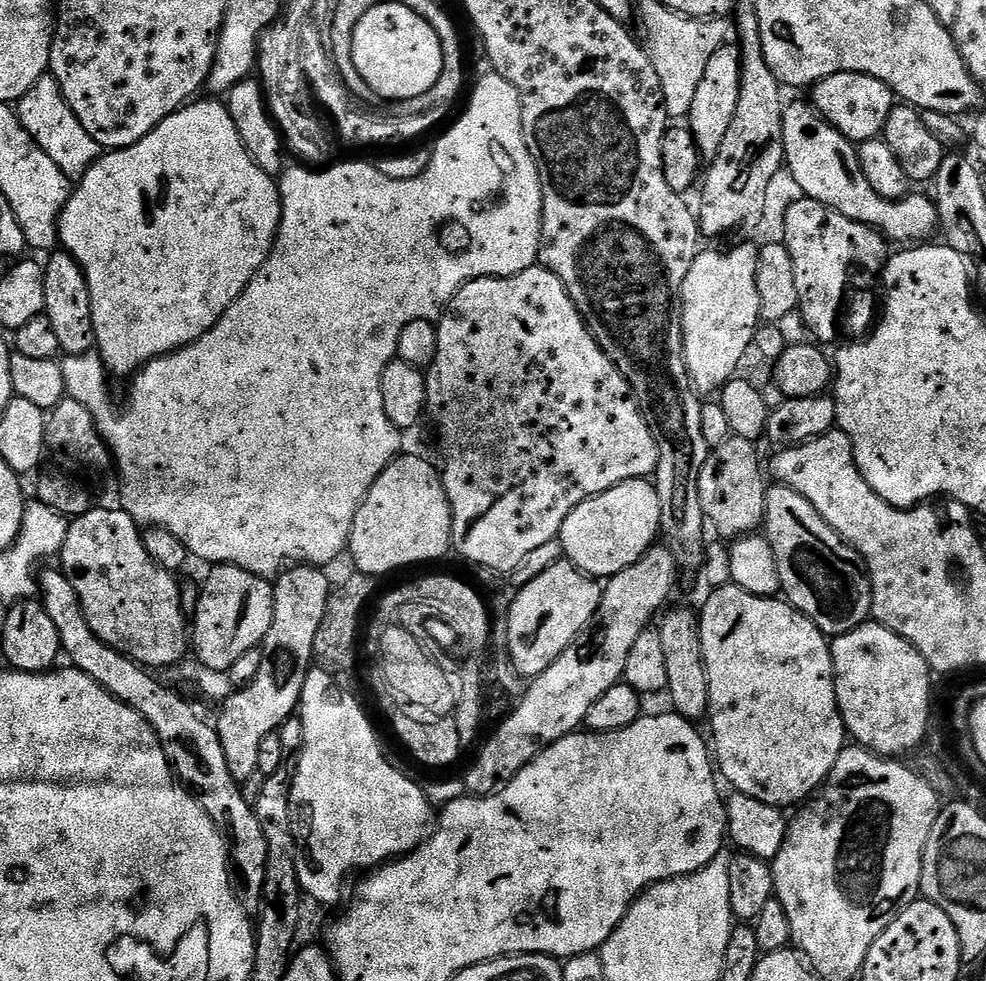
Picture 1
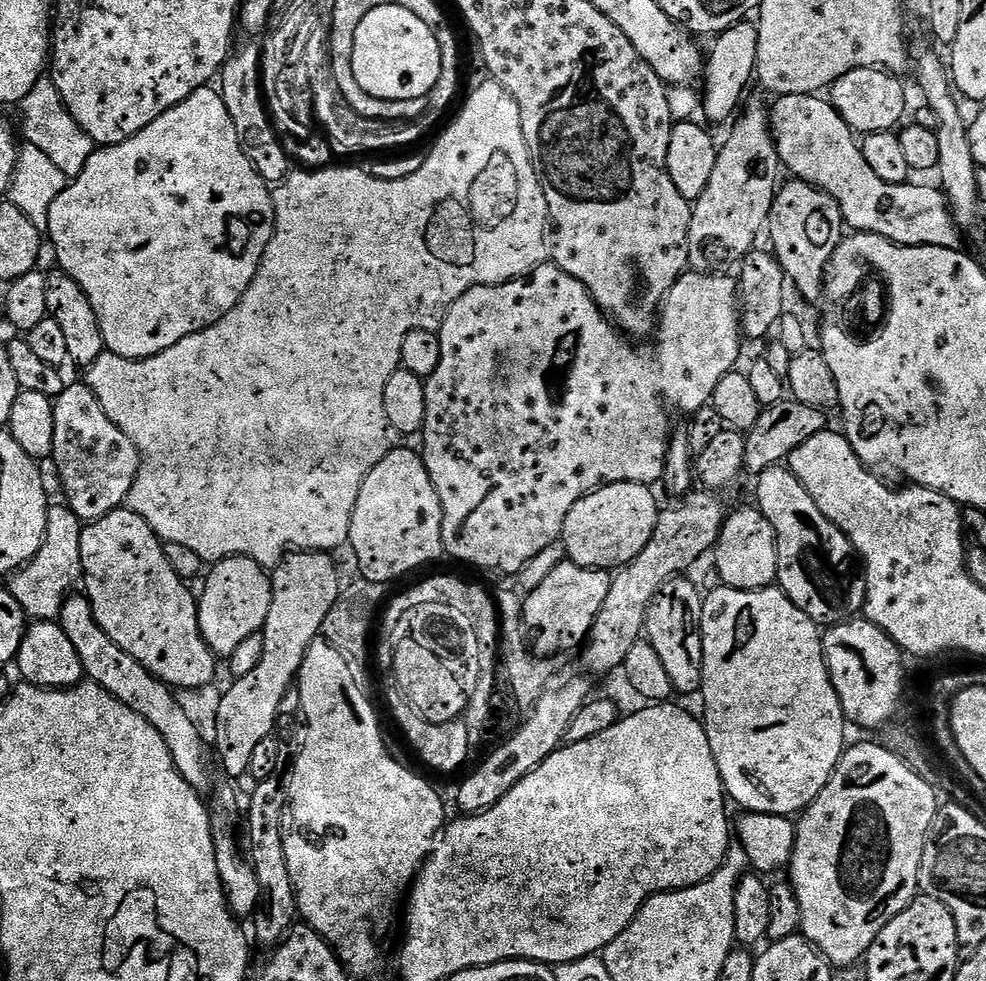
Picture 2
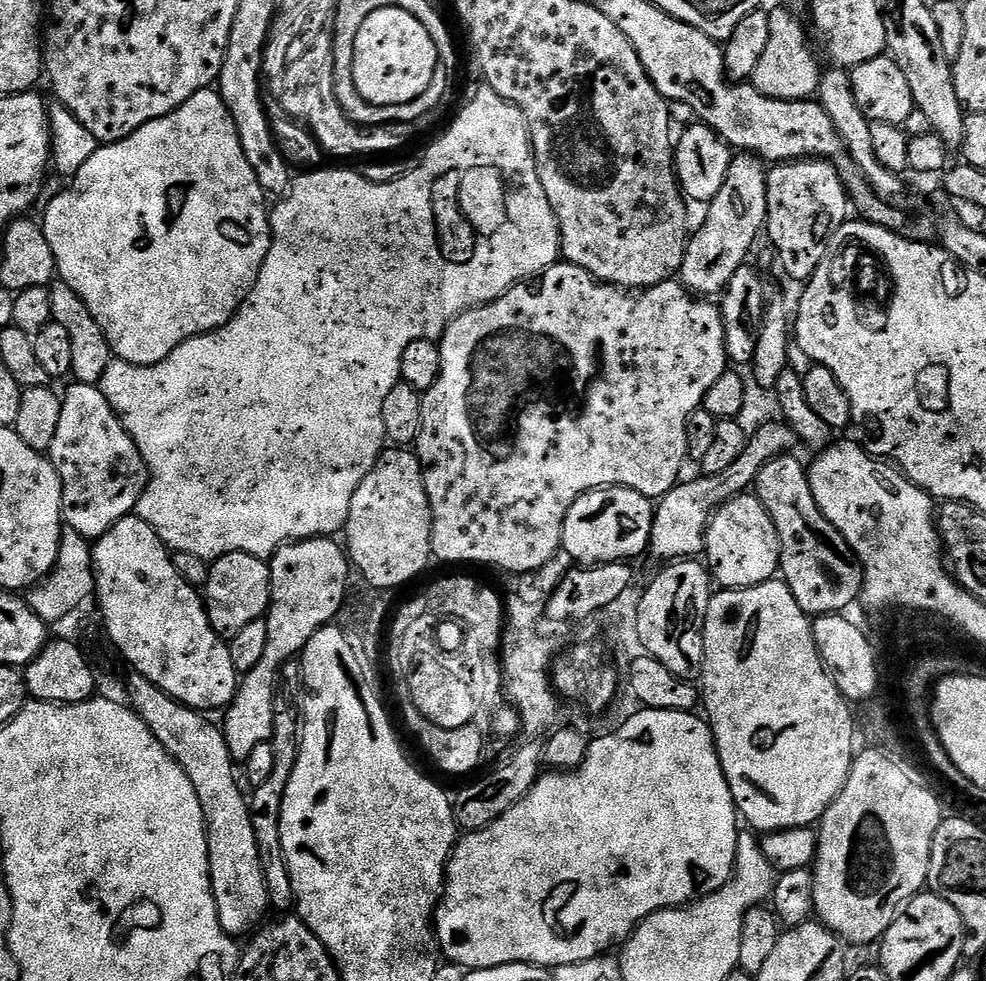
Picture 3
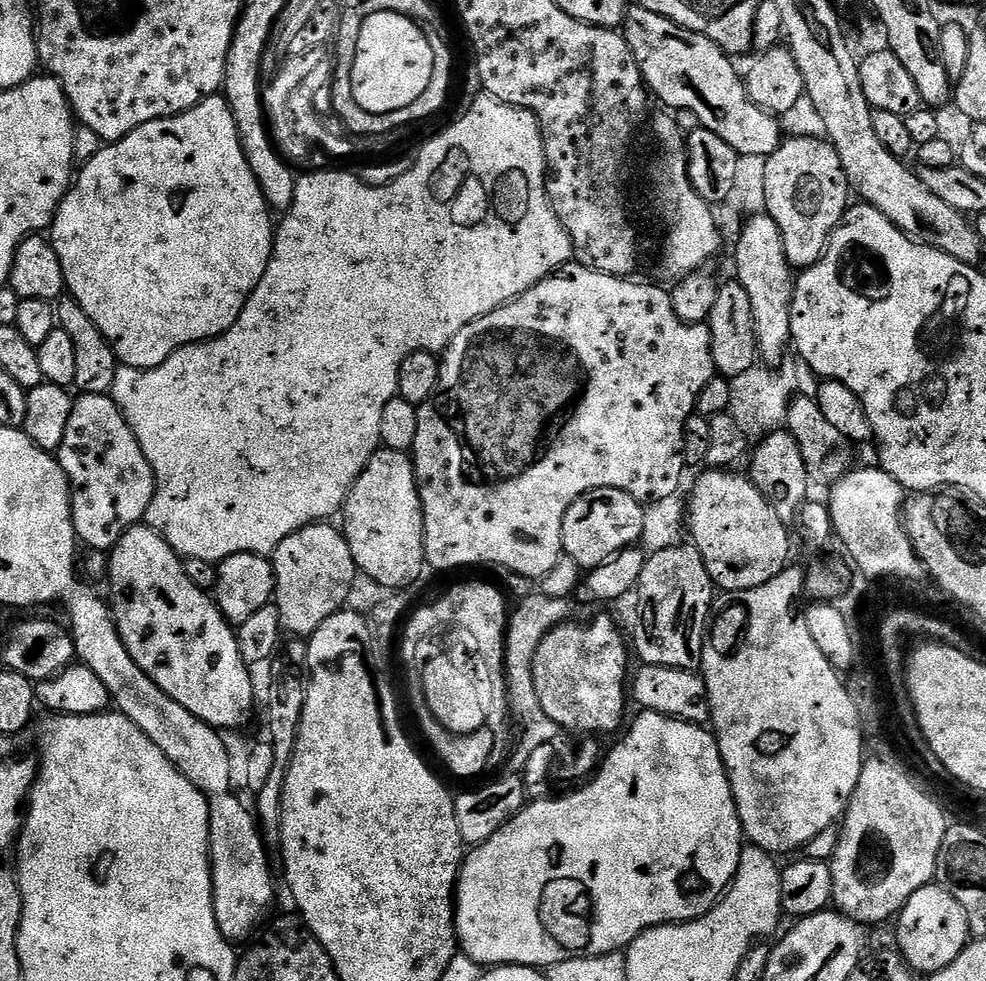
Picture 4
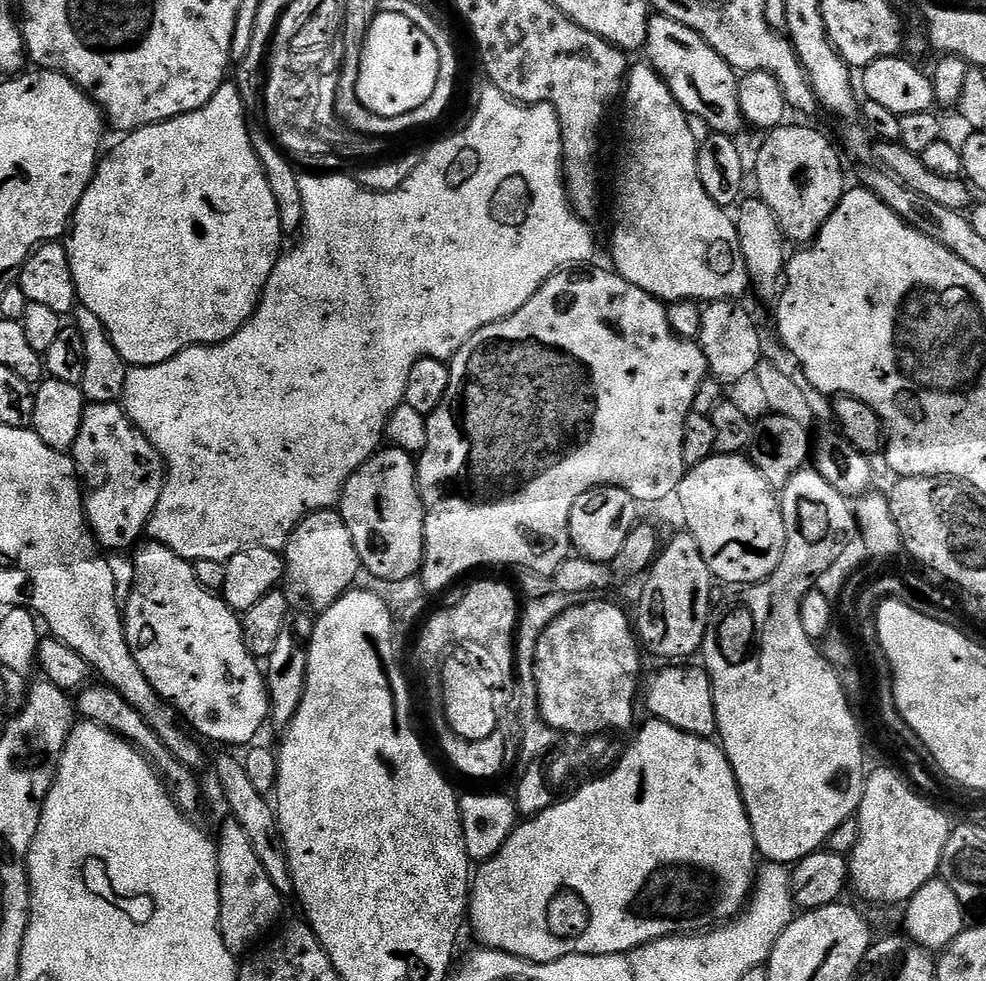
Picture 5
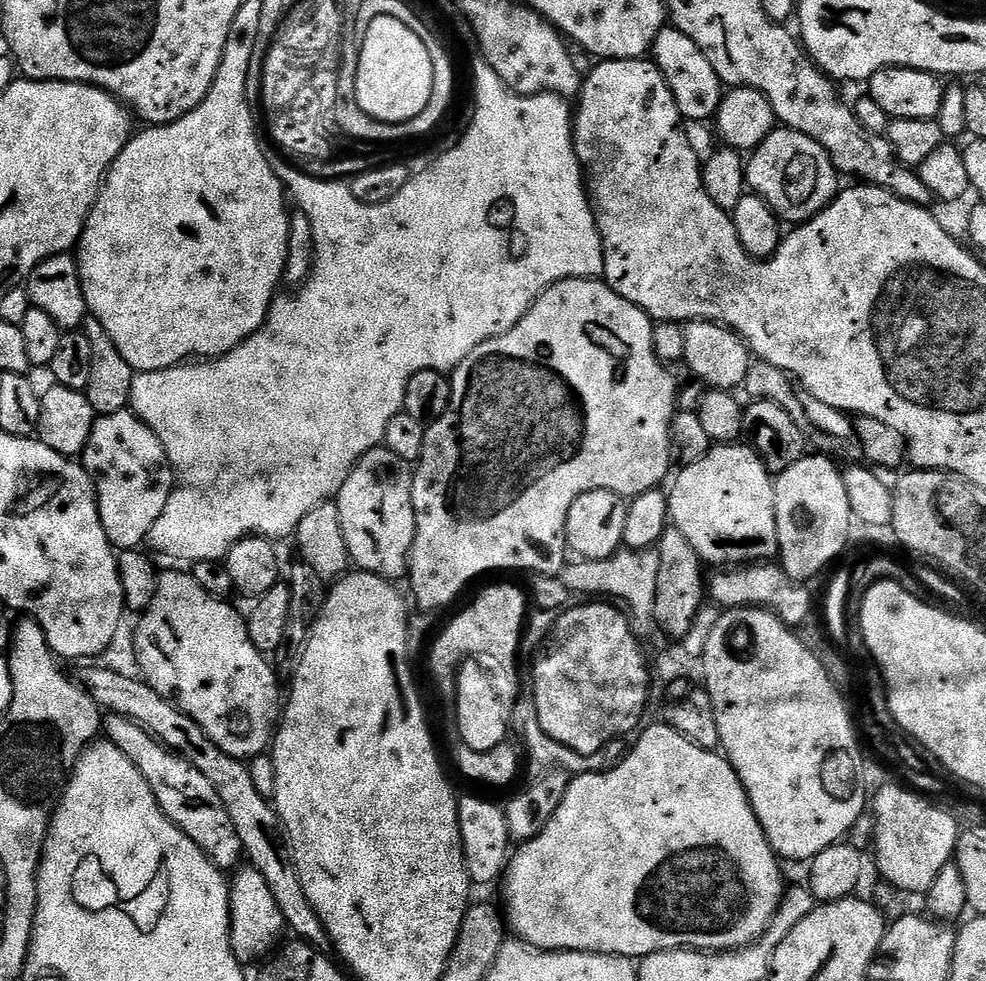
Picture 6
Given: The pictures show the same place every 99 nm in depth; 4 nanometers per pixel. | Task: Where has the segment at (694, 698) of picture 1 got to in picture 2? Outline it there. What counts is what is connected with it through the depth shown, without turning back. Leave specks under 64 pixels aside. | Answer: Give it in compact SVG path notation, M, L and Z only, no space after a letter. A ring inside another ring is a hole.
M677 578L662 586L662 590L652 600L648 616L644 620L644 636L650 646L654 646L666 675L670 677L673 689L684 696L700 692L702 682L702 606L704 596L687 578Z

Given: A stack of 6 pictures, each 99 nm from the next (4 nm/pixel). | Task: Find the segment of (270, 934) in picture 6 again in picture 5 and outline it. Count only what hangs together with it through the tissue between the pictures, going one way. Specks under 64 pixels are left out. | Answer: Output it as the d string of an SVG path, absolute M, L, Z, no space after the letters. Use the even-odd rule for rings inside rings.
M235 818L228 821L220 828L220 836L215 837L216 857L218 858L218 874L220 875L220 933L222 942L226 942L226 950L233 954L247 953L253 947L252 943L275 922L280 916L280 900L282 893L270 882L262 862L258 862L258 854L254 854L254 846L250 846L250 838L246 838L246 830Z

